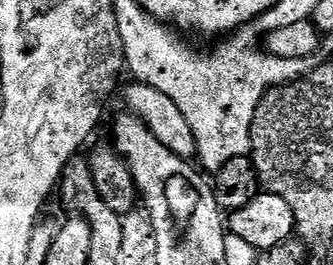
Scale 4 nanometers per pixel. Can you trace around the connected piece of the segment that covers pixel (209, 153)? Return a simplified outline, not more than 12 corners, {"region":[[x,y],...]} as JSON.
{"region":[[163,22],[122,32],[127,70],[164,93],[217,172],[252,151],[268,90],[303,64],[204,59]]}

